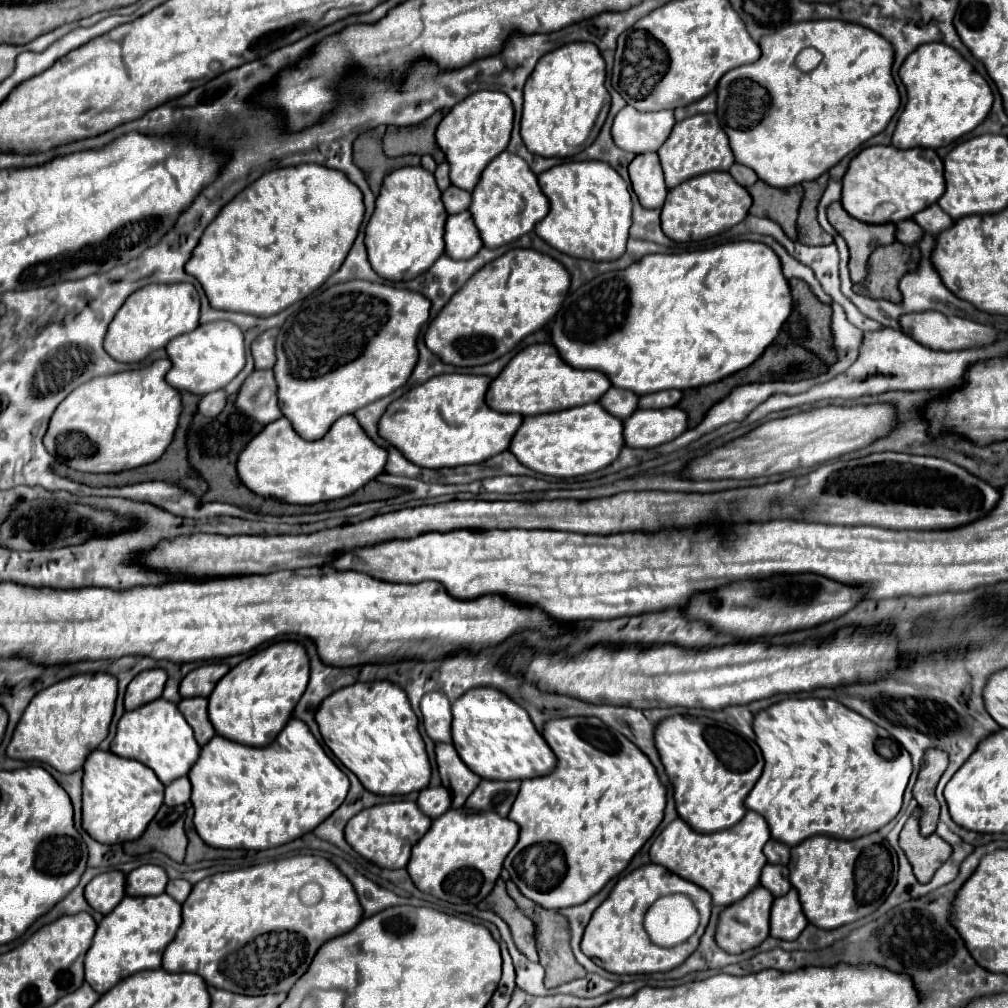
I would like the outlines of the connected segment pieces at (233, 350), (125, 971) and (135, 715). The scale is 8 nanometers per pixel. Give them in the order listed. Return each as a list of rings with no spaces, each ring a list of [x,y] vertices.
[[[227,320],[199,324],[193,332],[173,338],[165,346],[165,352],[171,360],[171,370],[167,372],[165,380],[177,390],[187,390],[199,396],[223,388],[245,366],[243,332],[233,322],[227,322]]]
[[[169,894],[143,898],[125,896],[117,908],[97,924],[91,948],[85,954],[85,982],[89,982],[97,994],[105,994],[119,980],[135,972],[161,968],[163,950],[173,940],[179,926],[181,904]]]
[[[157,698],[123,714],[117,726],[115,740],[111,744],[111,752],[149,766],[163,784],[169,784],[175,778],[187,776],[199,756],[199,744],[177,706],[173,702]]]

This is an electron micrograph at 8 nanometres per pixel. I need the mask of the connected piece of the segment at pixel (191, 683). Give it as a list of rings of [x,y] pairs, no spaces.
[[[205,664],[195,670],[191,670],[183,680],[181,680],[181,698],[191,698],[191,696],[209,696],[213,686],[219,682],[221,676],[225,676],[229,670],[227,664]]]

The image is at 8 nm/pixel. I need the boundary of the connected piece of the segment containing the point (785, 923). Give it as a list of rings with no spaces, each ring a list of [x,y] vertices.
[[[791,888],[785,896],[775,898],[771,908],[771,936],[779,940],[797,940],[805,930],[807,918],[803,914],[797,890]]]

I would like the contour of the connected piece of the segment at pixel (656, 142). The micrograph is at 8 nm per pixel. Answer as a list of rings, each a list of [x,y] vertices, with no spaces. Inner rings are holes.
[[[625,106],[613,120],[611,136],[625,152],[657,152],[671,134],[673,124],[673,110],[637,112],[633,106]]]

